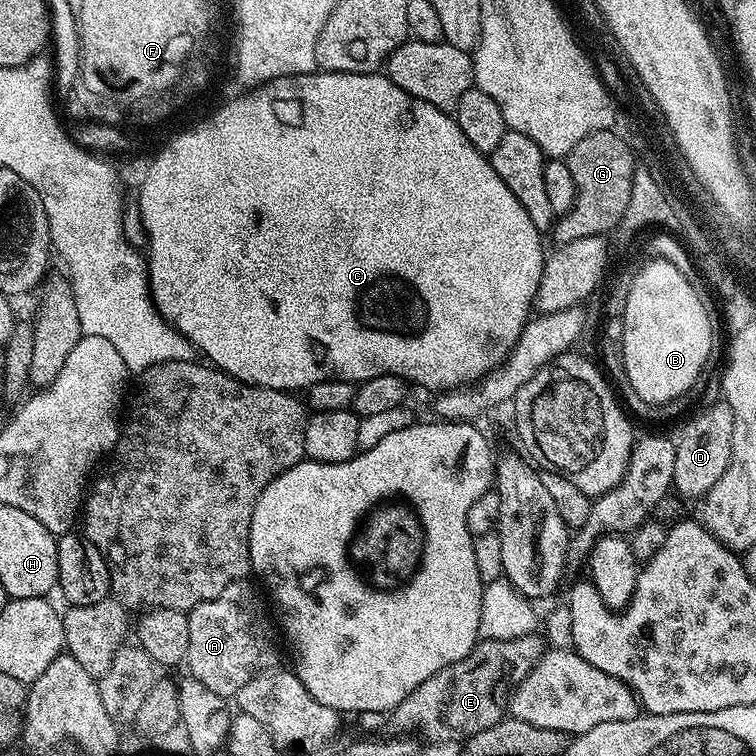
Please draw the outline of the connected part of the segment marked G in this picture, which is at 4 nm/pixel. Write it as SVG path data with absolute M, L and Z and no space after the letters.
M594 132L582 138L578 146L574 146L574 150L568 153L566 162L570 166L570 174L574 174L576 197L572 209L555 221L557 241L565 244L578 238L608 234L612 227L615 229L619 225L634 185L634 171L629 167L628 153L623 144L612 139L608 133Z

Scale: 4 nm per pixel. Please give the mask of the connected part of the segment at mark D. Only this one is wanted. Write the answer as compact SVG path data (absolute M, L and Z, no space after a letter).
M724 399L701 410L684 424L680 437L675 437L674 478L672 486L675 495L703 498L712 489L714 482L722 478L722 473L730 462L730 441L734 434L734 413Z

